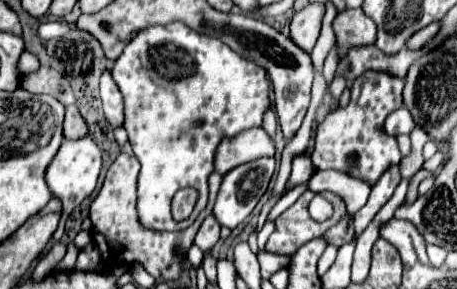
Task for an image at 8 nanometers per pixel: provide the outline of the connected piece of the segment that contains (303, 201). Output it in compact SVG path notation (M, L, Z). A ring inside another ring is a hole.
M306 191L304 195L298 197L298 201L292 207L288 207L274 221L276 231L270 235L270 239L266 241L266 247L264 247L268 253L294 255L298 251L298 247L312 241L314 237L322 237L326 229L336 225L346 215L346 205L342 199L338 199L334 193L322 193L322 197L326 197L334 205L334 215L324 223L314 221L308 213L308 205L310 205L312 197L314 197L314 193Z

